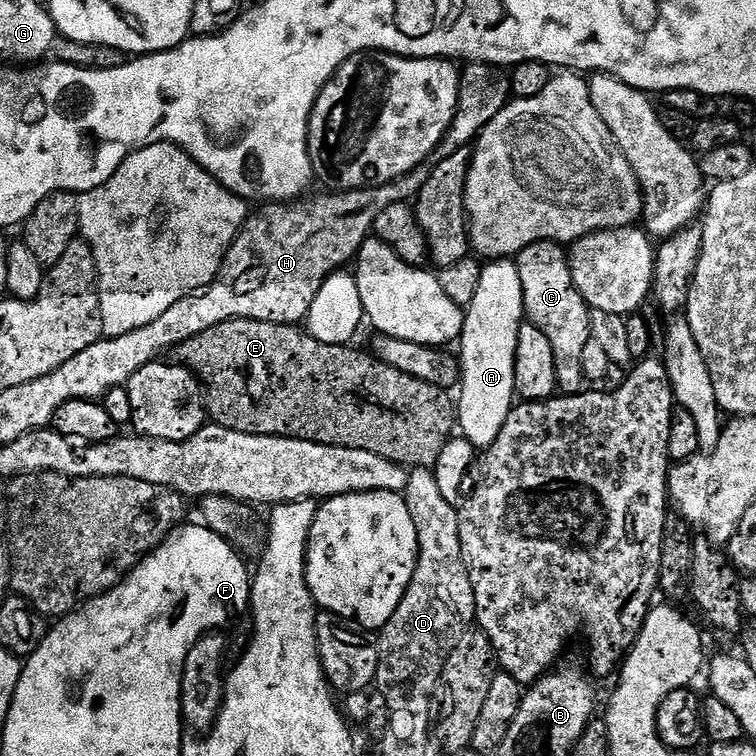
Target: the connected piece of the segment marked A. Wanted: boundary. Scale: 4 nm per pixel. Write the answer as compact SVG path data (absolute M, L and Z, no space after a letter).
M513 259L489 261L482 266L478 288L465 314L460 338L462 386L456 398L457 425L459 433L475 448L487 450L497 440L516 402L514 362L525 314L522 280Z

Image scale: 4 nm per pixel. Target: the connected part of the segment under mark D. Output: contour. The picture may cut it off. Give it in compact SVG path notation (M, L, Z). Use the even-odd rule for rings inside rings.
M426 467L413 468L409 471L407 486L403 490L403 498L409 507L410 516L419 534L420 557L416 560L414 578L390 622L385 628L379 629L380 665L376 675L375 687L387 696L391 715L404 728L412 728L416 724L416 711L424 708L428 700L416 696L408 688L400 684L432 684L443 674L444 664L448 655L454 650L455 644L466 631L467 620L473 619L475 608L474 590L471 589L470 578L462 558L462 542L459 538L459 516L457 507L452 506L440 493L434 470Z

